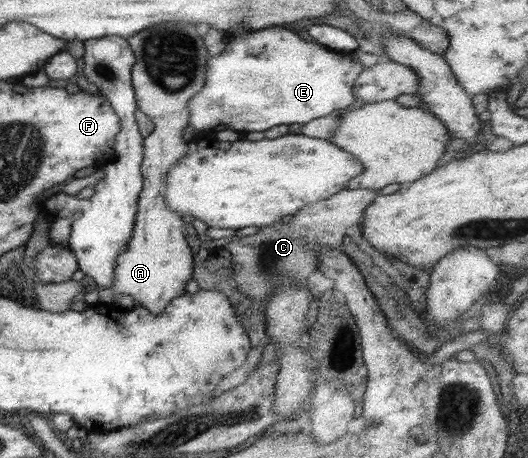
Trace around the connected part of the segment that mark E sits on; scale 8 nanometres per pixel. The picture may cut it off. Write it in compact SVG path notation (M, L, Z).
M287 26L265 28L251 36L239 37L239 40L231 39L223 54L207 61L205 84L187 104L191 112L189 126L198 134L204 130L231 128L242 135L245 132L263 132L281 124L307 124L351 107L356 101L353 85L363 69L365 66L359 62L358 53L329 52L323 46L301 40Z

